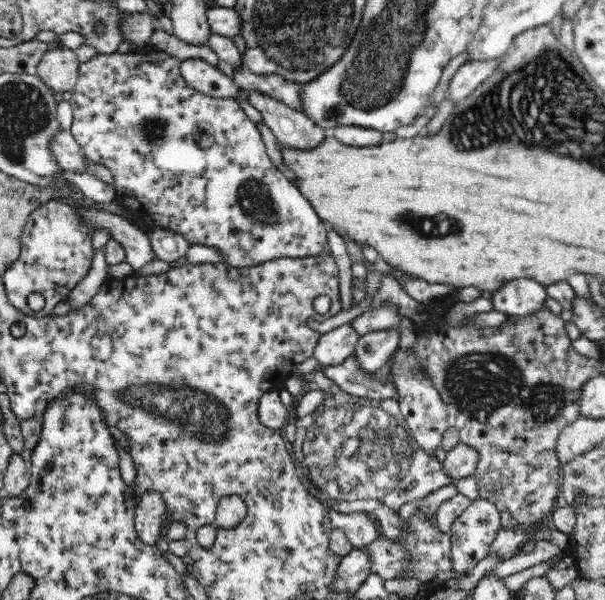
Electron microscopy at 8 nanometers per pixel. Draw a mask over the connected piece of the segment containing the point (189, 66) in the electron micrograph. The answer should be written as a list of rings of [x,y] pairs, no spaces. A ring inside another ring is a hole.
[[[188,58],[180,61],[179,70],[183,80],[191,88],[215,98],[236,98],[237,87],[229,76],[217,66],[202,58]]]

